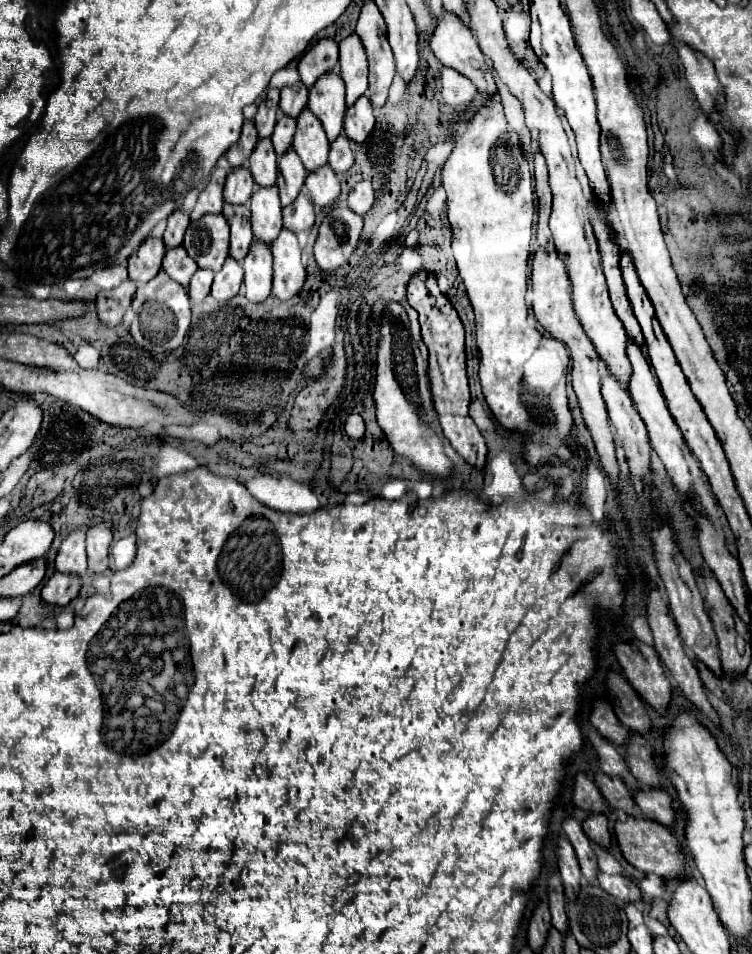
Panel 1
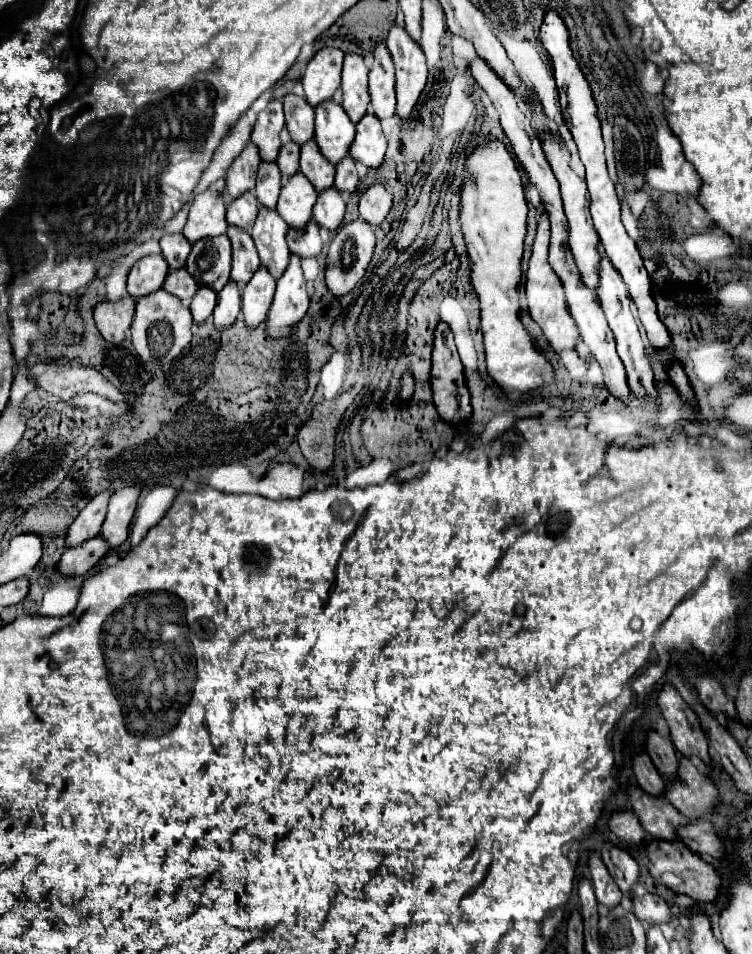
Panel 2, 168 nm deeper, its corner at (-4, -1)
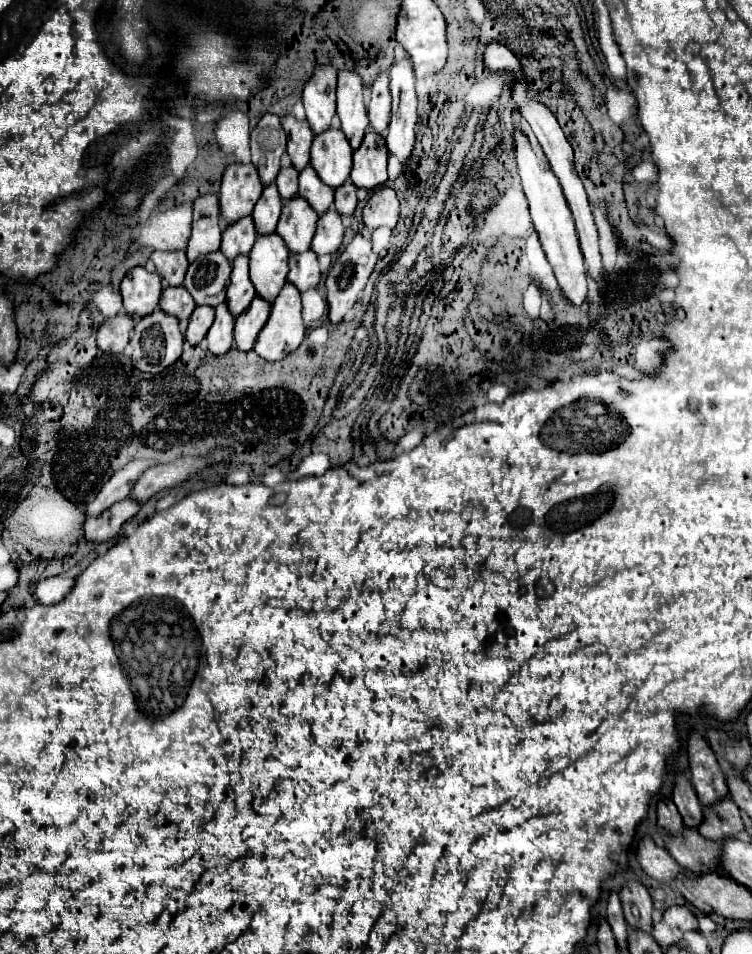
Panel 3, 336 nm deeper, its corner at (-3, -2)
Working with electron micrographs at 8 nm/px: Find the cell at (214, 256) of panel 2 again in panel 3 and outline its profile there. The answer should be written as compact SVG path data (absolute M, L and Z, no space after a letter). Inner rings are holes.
M215 250L211 254L199 256L195 262L189 264L183 284L197 304L207 304L215 308L225 300L229 274L231 262L225 260L223 252Z

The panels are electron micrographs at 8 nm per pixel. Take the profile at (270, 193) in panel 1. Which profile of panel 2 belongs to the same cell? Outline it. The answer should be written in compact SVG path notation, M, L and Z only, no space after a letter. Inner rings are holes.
M260 207L260 215L256 217L256 223L250 233L262 265L274 279L280 279L290 261L290 251L286 245L288 225L276 215L276 211Z

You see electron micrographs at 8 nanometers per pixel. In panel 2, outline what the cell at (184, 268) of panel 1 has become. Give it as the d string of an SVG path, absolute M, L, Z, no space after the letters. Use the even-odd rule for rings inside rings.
M180 269L180 271L170 271L166 281L164 281L164 287L162 287L166 293L178 297L180 301L184 303L190 303L190 299L196 295L196 283L192 283L192 277L188 275L188 271Z

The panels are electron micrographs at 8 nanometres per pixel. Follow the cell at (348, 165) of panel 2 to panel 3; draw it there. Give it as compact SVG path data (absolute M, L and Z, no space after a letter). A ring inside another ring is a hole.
M347 180L347 184L335 190L335 208L341 216L351 216L357 206L357 188Z

